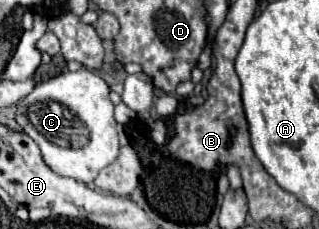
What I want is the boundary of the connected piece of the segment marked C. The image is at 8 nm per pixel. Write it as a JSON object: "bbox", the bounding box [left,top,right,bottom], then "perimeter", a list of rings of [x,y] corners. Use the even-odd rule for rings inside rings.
{"bbox":[17,69,119,183],"perimeter":[[[89,69],[75,73],[65,71],[39,83],[25,99],[19,101],[17,123],[41,147],[43,161],[63,177],[93,183],[101,169],[111,165],[119,155],[119,139],[113,119],[113,103],[107,83]]]}

